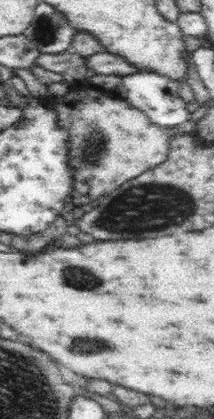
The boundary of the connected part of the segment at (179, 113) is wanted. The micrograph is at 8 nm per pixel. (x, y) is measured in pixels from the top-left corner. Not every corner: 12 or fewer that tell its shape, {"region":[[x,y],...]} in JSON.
{"region":[[122,77],[126,101],[162,128],[189,120],[179,82]]}

